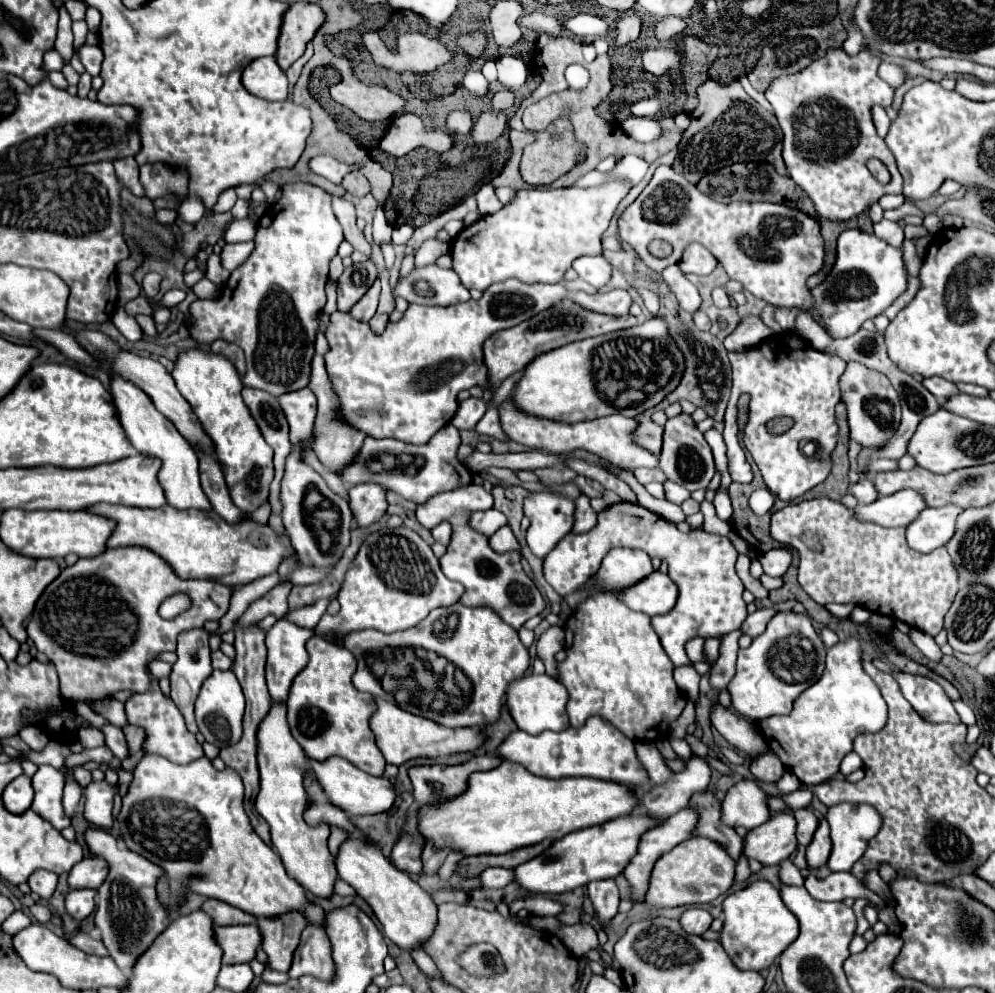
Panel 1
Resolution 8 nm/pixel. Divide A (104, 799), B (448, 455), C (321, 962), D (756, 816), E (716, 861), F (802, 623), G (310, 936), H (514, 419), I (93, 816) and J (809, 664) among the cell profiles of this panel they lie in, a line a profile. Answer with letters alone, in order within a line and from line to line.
A I
B
C G
D
E
F J
H

